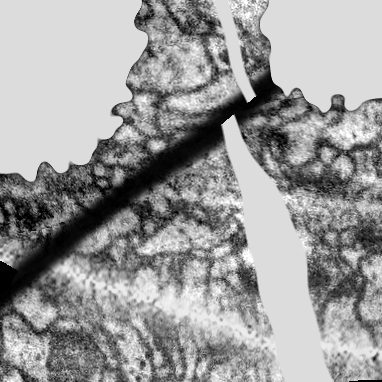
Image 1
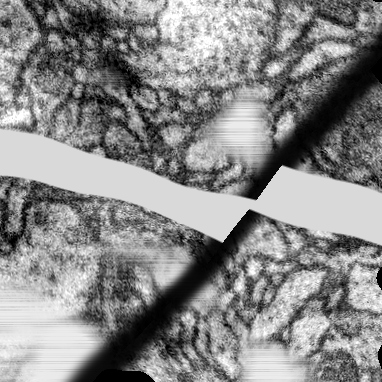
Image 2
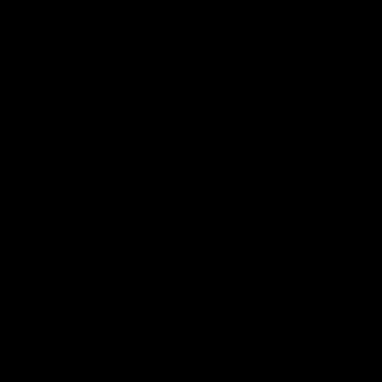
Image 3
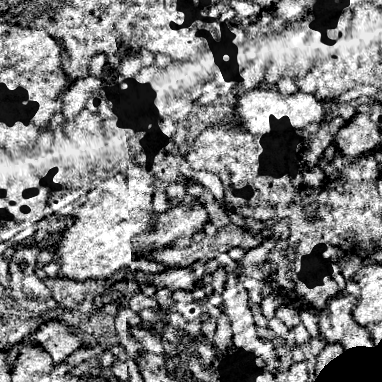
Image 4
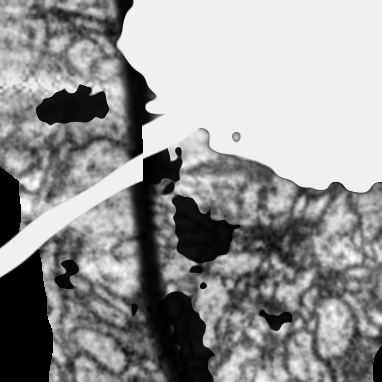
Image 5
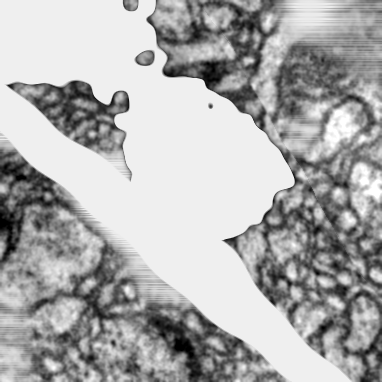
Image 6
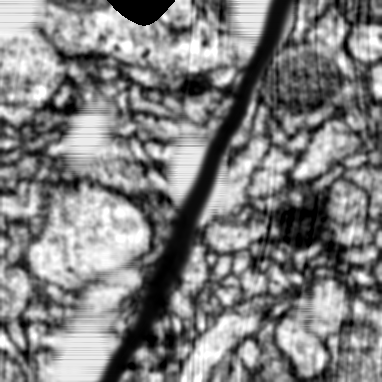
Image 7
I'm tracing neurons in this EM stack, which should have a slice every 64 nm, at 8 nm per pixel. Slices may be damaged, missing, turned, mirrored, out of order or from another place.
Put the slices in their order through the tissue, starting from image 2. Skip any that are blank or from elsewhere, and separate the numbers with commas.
2, 6, 7, 5, 1, 4

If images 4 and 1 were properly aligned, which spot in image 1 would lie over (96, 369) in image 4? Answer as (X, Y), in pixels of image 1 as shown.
(81, 341)

